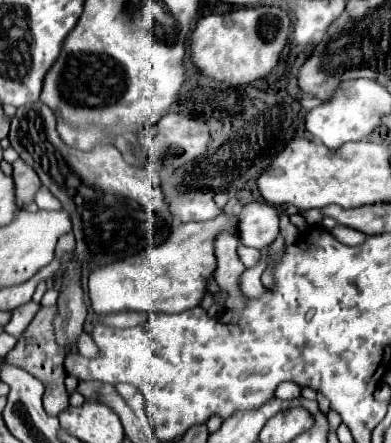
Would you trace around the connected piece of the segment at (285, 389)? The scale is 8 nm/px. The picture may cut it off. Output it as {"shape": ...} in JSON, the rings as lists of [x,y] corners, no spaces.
{"shape":[[[281,382],[275,390],[275,396],[277,398],[283,398],[283,400],[291,400],[291,398],[297,398],[301,396],[301,388],[293,382]]]}

